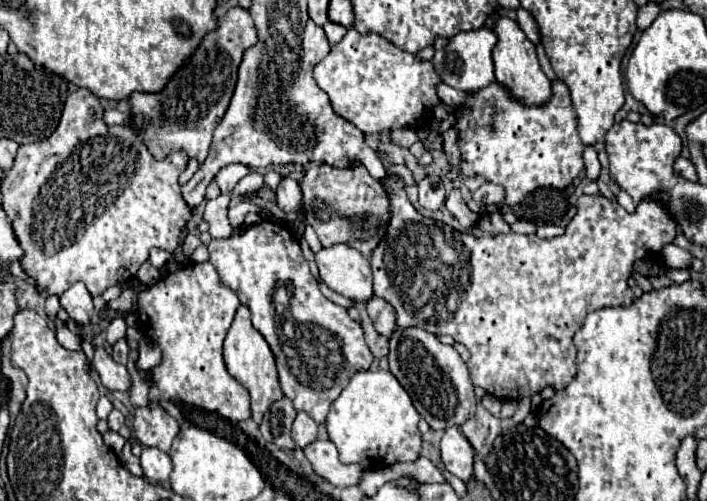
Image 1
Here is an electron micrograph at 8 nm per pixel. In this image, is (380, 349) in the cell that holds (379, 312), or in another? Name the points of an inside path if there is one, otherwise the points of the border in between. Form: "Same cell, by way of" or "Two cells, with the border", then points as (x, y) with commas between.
Two cells, with the border (367, 304), (368, 314), (374, 323), (376, 332), (389, 339)

